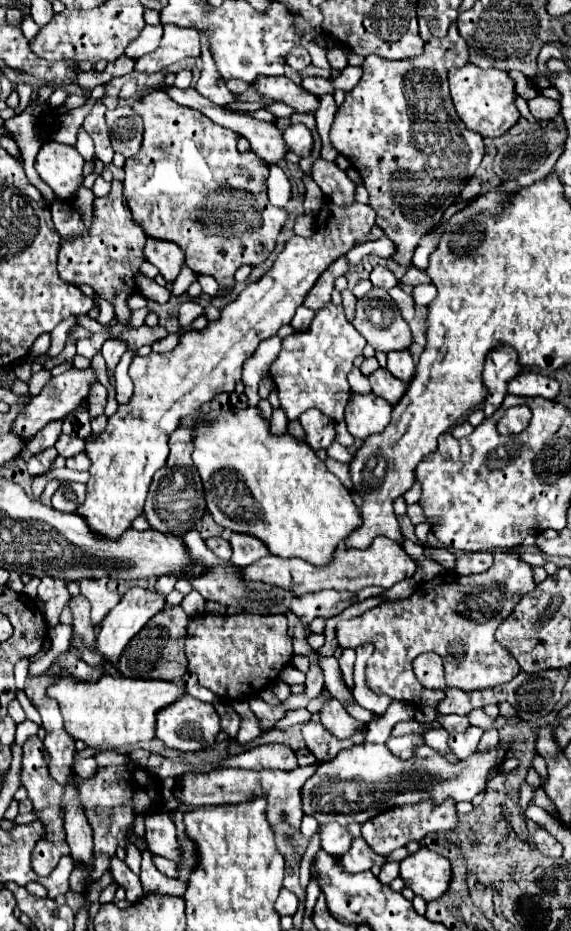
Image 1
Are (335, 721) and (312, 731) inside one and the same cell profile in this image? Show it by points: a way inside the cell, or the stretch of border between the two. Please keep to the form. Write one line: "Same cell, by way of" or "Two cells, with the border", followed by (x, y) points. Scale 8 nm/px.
Two cells, with the border (320, 722), (340, 740), (346, 740), (346, 738), (353, 736), (354, 732), (363, 723)

